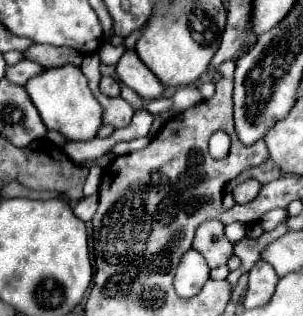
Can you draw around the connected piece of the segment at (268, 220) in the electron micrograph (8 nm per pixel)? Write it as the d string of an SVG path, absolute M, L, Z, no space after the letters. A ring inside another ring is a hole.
M273 209L262 216L262 219L260 219L260 226L264 229L265 232L271 231L287 218L287 209Z

